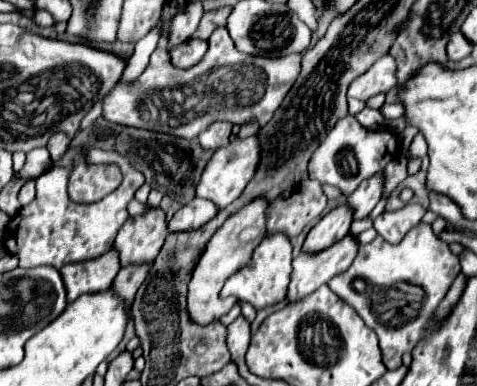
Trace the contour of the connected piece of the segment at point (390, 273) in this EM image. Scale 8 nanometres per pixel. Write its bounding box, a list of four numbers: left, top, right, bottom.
[328,224,458,370]

